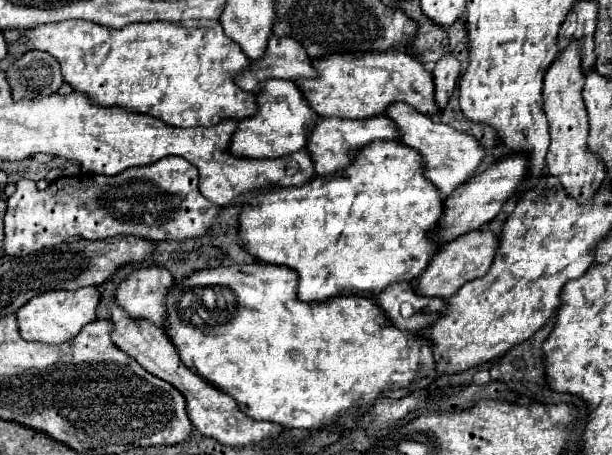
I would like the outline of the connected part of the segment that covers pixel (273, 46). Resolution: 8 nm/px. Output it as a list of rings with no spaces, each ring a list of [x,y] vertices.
[[[272,35],[268,41],[266,55],[260,61],[252,61],[246,75],[238,77],[238,85],[244,91],[258,93],[264,81],[268,79],[316,79],[318,71],[312,65],[312,59],[306,55],[306,49],[290,37]]]

